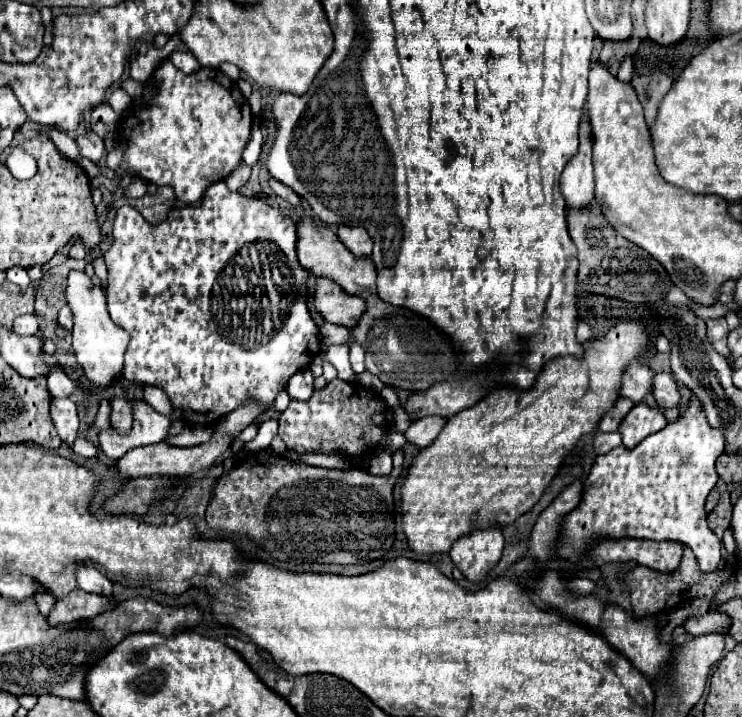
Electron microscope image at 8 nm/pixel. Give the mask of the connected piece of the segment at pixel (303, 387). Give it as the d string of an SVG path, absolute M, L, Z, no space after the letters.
M304 369L304 371L298 371L296 375L292 375L292 379L286 385L286 391L288 391L290 399L306 401L314 391L314 375L312 375L312 371Z

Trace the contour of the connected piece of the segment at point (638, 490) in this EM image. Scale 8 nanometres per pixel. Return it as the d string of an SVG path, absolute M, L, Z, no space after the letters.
M694 395L688 411L676 423L680 423L680 431L664 427L664 431L648 435L634 449L620 445L596 457L584 481L580 507L564 515L564 523L560 523L564 535L560 547L556 547L560 557L574 565L588 563L584 551L596 539L668 539L692 547L700 571L716 571L722 559L722 543L706 525L704 499L718 481L716 459L724 453L724 437L708 425Z

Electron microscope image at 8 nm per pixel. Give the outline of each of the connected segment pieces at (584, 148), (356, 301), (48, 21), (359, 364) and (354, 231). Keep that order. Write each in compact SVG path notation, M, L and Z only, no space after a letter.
M586 111L580 121L580 149L578 155L566 165L560 191L566 199L568 209L588 209L594 199L594 177L592 177L592 133Z
M324 277L316 283L314 305L328 323L346 327L354 327L366 311L364 299L346 293L338 283Z
M42 7L40 15L42 15L42 21L44 21L44 45L46 46L52 42L52 11L48 7Z
M354 341L354 343L350 345L350 363L352 363L354 373L362 373L362 371L366 369L366 365L364 365L364 357L366 357L364 347L362 347L360 343Z
M338 225L338 237L356 257L372 255L372 239L370 239L368 231L364 231L362 227Z

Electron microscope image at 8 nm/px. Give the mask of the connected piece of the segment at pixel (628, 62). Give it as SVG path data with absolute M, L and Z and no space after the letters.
M627 56L620 64L617 77L620 81L630 82L633 76L633 57Z

